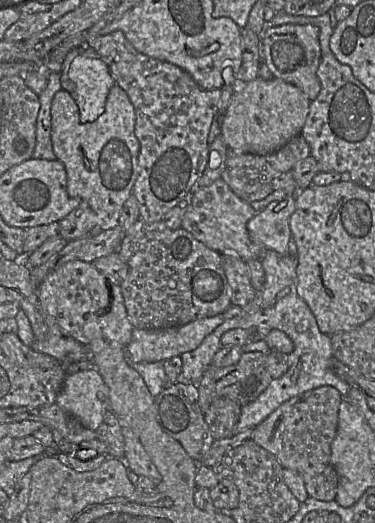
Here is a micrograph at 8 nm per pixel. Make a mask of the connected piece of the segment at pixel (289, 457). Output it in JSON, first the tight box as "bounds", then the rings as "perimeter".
{"bounds":[252,386,342,501],"perimeter":[[[332,386],[315,388],[284,402],[253,430],[252,440],[273,454],[284,469],[299,473],[309,497],[320,501],[332,501],[337,493],[338,475],[331,463],[331,443],[337,433],[342,399]]]}

